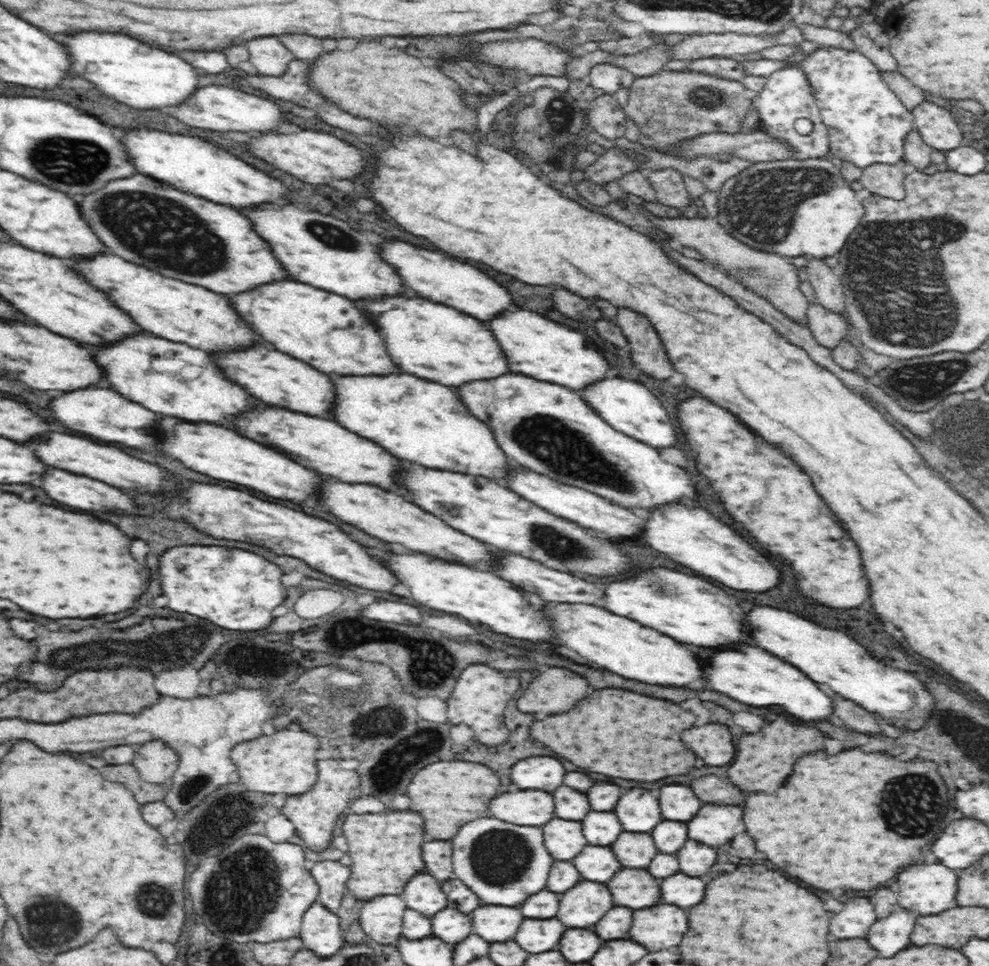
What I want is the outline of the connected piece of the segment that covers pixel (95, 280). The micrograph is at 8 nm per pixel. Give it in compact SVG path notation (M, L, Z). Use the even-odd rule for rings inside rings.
M108 252L68 260L68 268L82 276L84 282L106 294L108 300L130 316L140 330L154 336L184 342L200 350L226 350L226 346L238 346L238 342L254 342L250 338L250 330L246 330L246 326L238 326L238 318L230 314L226 298L202 286L190 286L174 278L164 278L144 266L136 266Z

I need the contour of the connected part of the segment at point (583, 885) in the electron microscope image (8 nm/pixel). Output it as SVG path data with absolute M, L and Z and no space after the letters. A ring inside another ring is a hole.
M581 879L576 886L560 894L556 918L570 929L592 930L604 914L614 908L614 898L607 885Z

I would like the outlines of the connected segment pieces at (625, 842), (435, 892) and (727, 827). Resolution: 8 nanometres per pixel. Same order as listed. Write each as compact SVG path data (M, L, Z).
M622 832L612 850L626 868L648 869L652 858L659 853L650 834L626 834Z
M422 872L414 876L408 884L410 886L405 886L404 894L400 895L408 908L431 919L434 914L448 907L446 893L442 890L439 880L430 873Z
M704 806L692 822L688 822L690 839L708 846L722 846L736 834L742 810L734 806Z

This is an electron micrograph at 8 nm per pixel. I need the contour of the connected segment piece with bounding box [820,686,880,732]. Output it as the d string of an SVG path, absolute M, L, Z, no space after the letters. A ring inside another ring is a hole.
M820 686L820 689L831 698L832 714L838 720L842 720L846 726L850 726L858 732L880 732L880 728L872 720L874 718L873 713L856 704L856 702L845 699L827 686Z

